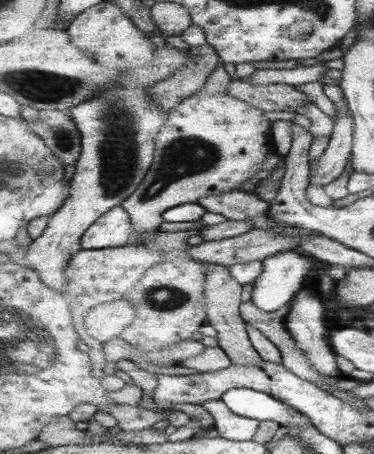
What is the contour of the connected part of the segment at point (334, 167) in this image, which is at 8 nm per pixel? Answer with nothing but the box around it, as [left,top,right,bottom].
[311,84,357,186]

